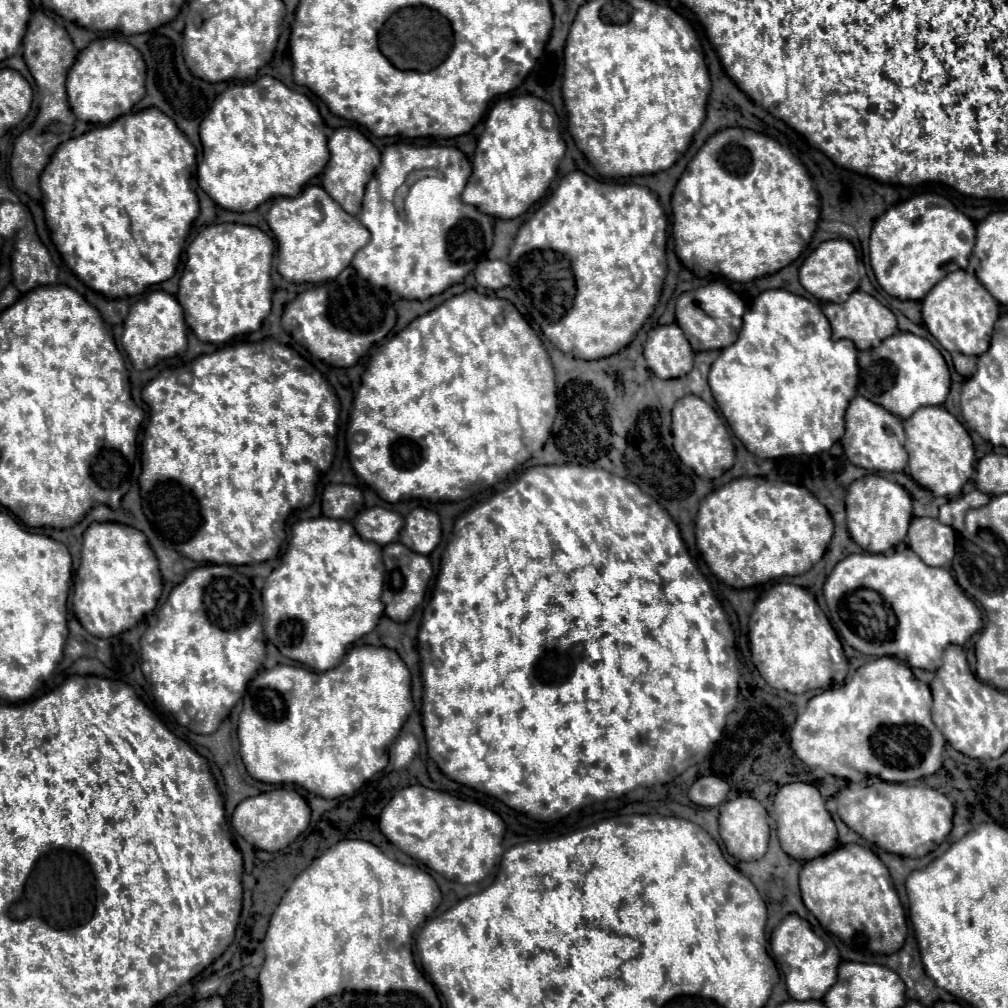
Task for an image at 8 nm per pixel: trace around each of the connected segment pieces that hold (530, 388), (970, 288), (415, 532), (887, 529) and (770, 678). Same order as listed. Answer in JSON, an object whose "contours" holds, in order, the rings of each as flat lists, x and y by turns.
{"contours":[[[466,290,458,296,452,296,432,312,412,320,402,332,398,332,392,340,378,346,376,353,370,358,370,364,362,376,362,386,356,392,354,406,350,416,350,432,346,430,348,454,354,472,386,502,398,502,400,498,422,498,430,502,456,502,469,496,469,490,481,486,481,494,493,488,500,480,518,466,532,458,550,436,554,418,556,418,556,384,554,384,554,368,550,364,548,352,538,338,538,334,530,328,524,316,514,308,512,302,478,294,476,290]],[[964,270,950,272,922,300,922,318,930,334,948,352,960,352,966,356,980,356,988,350,992,328,998,320,998,312,998,302,988,294,988,290,978,282,976,276]],[[414,508,406,516,400,542,418,554,428,556,440,542,440,518,428,508]],[[868,474,850,484,846,494,848,532,852,540,866,552,888,552,906,538,908,524,912,520,912,498,896,484,878,474]],[[778,582,774,584,766,596,762,596,750,614,750,652,752,662,756,664,760,676,776,690,786,690,792,694,804,694,808,690,826,690,832,686,842,685,845,679,848,660,844,655,837,632,832,628,826,614,816,604,814,596,796,584]]]}

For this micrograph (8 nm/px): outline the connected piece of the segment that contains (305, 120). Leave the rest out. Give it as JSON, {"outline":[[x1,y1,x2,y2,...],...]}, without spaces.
{"outline":[[262,76,254,82,231,83,216,96,210,114,200,124,200,140,204,126,204,166,198,164,200,188,222,208,232,212,250,212,274,196,298,196,302,186,318,176,328,162,328,146,324,120,308,96,290,90,272,76]]}

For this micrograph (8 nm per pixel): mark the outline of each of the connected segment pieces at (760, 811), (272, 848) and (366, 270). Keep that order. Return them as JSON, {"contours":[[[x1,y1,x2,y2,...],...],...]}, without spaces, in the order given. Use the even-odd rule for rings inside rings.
{"contours":[[[738,796,720,806,720,838,738,860,758,860,768,850,766,808,752,796]],[[284,788,246,798,236,806,232,814,234,830,248,844,266,852,278,852,286,848,308,828,308,824,310,824,310,808,306,800,296,790,284,790]],[[392,144,385,148,382,164,366,186,358,214,358,220,370,232,370,242,356,252,352,268,370,284,396,292,406,300,426,300,462,282,492,248,490,216,460,200,470,174,470,162,458,148,413,144],[418,168,434,168,442,176,416,180,410,186,400,214,392,202,394,192,404,184,408,172]]]}

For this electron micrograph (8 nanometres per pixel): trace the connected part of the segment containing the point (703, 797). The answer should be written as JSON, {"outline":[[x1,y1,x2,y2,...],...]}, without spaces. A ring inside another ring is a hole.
{"outline":[[704,776,698,778,690,790,688,798,698,806,718,806,728,796,728,784,716,776]]}

